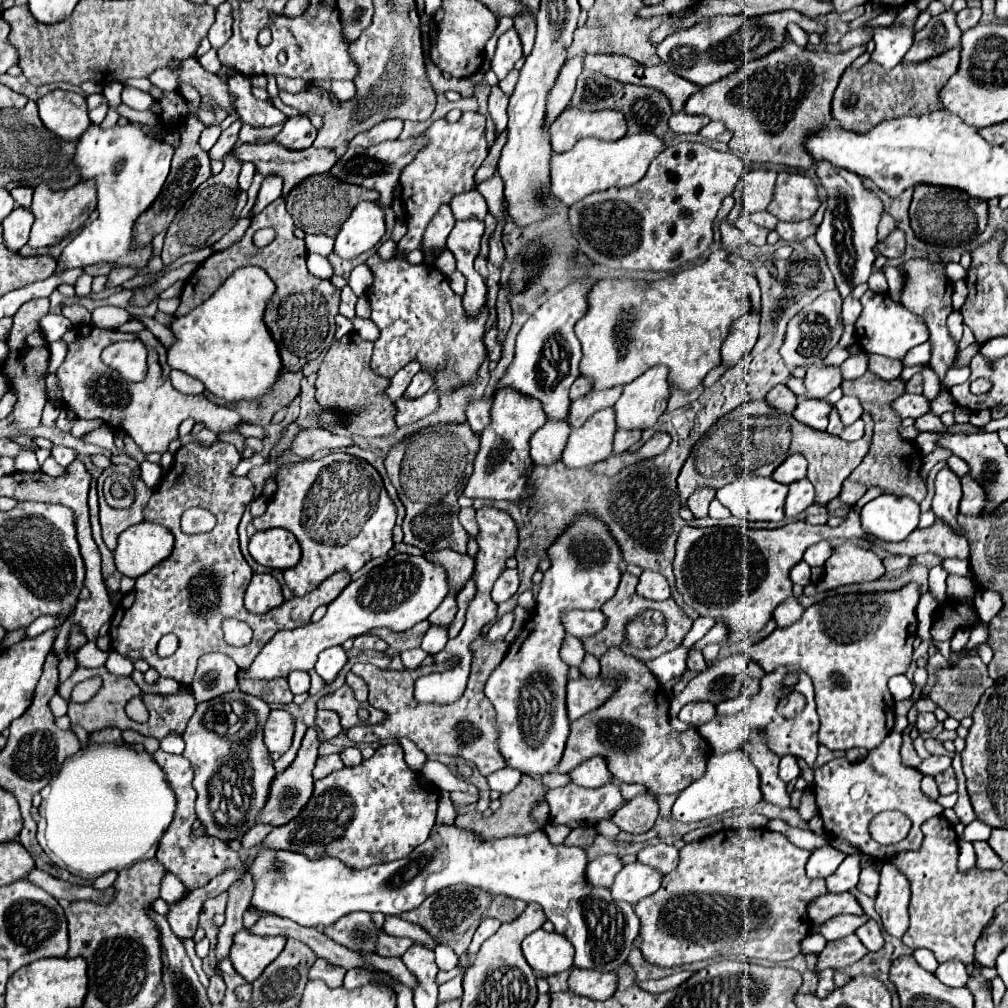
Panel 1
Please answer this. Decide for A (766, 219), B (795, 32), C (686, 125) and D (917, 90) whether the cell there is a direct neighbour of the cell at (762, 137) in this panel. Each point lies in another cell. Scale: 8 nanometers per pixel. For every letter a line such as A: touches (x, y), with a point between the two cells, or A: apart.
A: apart
B: touches (798, 45)
C: touches (697, 114)
D: touches (833, 95)

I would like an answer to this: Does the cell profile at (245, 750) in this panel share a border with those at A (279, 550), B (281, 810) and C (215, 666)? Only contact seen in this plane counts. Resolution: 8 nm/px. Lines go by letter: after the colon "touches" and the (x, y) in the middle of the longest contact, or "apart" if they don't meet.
A: apart
B: touches (266, 798)
C: touches (217, 695)

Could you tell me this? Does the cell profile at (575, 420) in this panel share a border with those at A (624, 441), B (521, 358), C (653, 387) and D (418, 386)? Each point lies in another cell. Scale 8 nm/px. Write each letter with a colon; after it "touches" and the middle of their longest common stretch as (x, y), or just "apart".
A: apart
B: touches (567, 410)
C: touches (619, 397)
D: apart

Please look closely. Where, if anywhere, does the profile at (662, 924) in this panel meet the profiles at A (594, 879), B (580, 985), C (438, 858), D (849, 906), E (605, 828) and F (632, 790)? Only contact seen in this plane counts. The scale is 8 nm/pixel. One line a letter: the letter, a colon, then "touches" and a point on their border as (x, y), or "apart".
A: apart
B: apart
C: touches (639, 921)
D: touches (809, 903)
E: apart
F: apart

